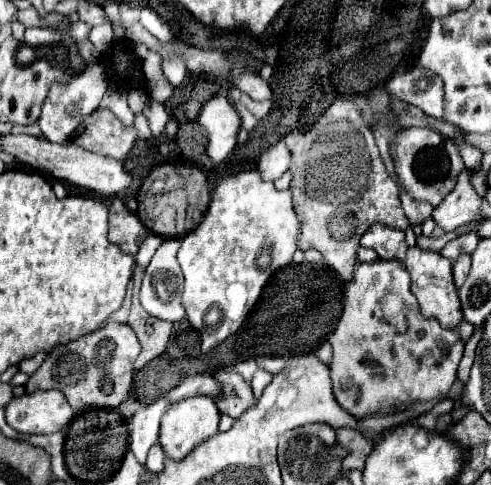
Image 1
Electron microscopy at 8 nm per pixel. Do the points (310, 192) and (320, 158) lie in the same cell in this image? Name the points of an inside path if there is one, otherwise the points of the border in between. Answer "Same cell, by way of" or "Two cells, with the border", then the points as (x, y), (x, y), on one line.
Same cell, by way of (318, 175)

